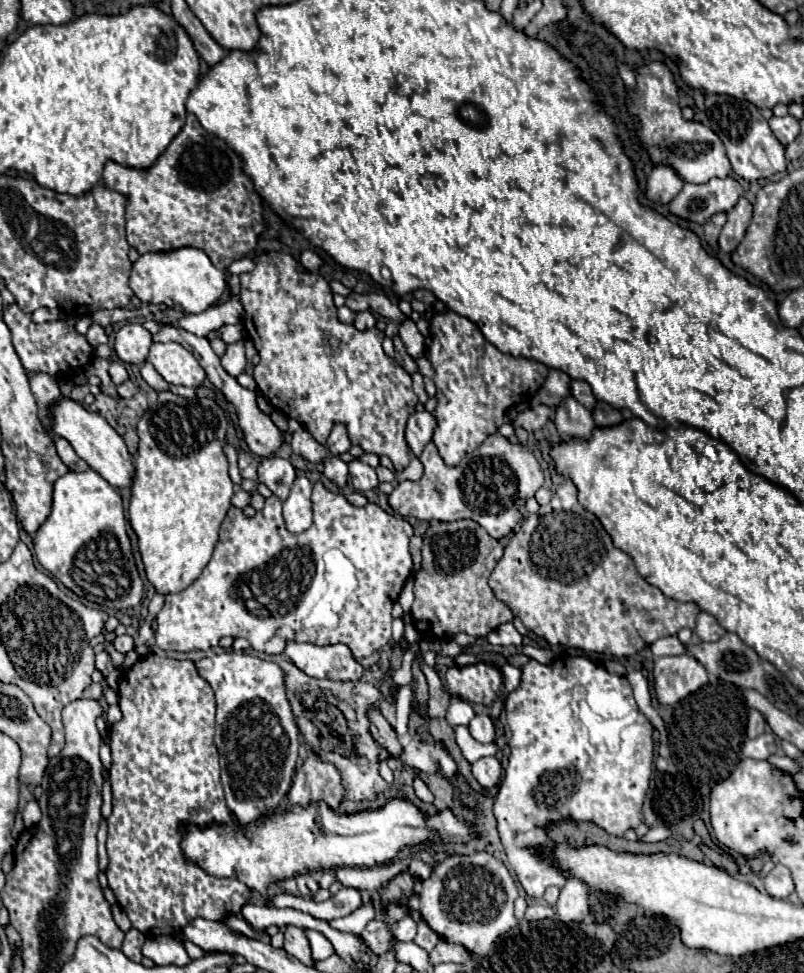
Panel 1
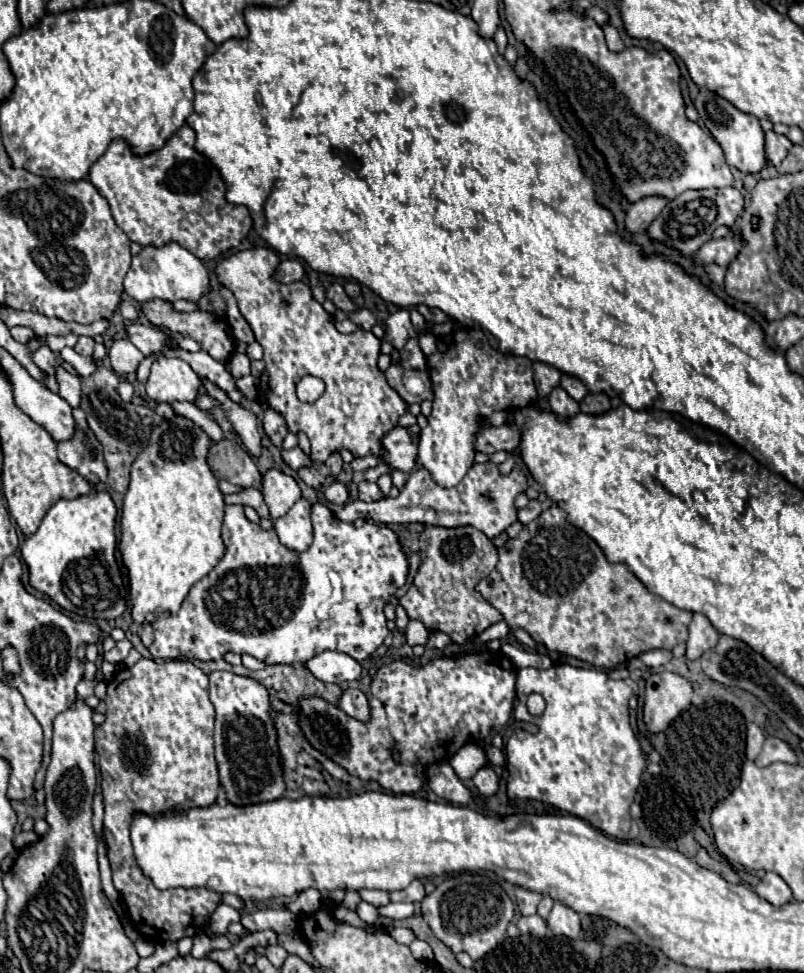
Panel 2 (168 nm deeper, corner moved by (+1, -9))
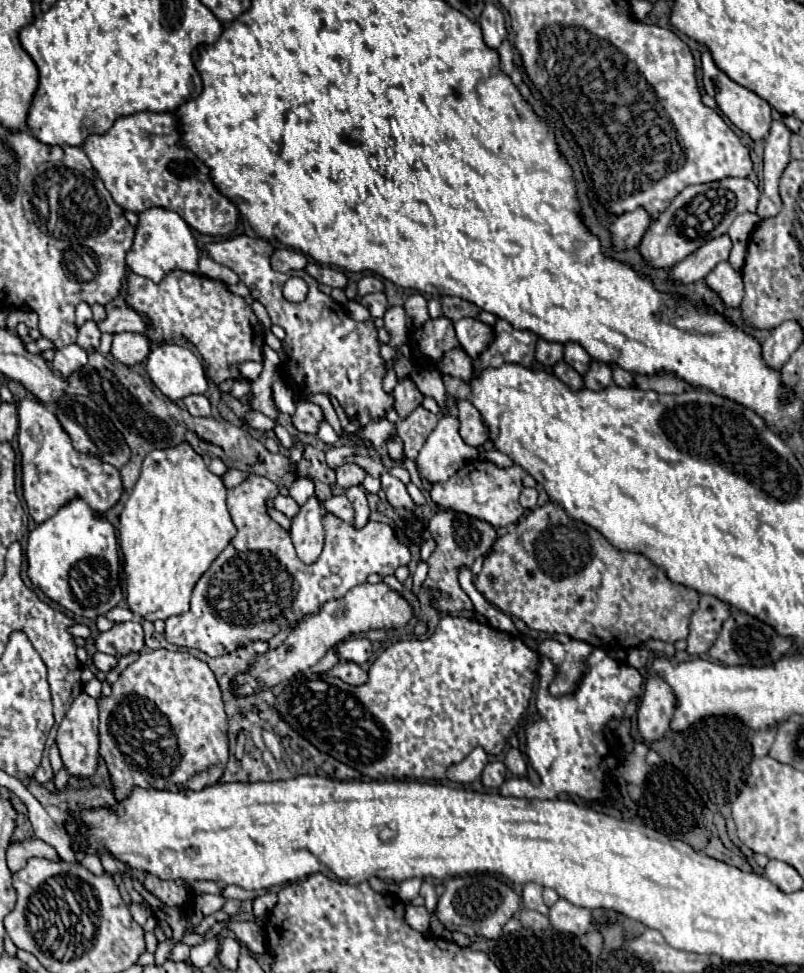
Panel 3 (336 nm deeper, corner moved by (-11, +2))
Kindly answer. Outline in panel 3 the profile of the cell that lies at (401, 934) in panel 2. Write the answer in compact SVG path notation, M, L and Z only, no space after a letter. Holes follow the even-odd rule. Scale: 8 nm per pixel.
M409 906L405 910L405 920L407 924L417 930L417 932L429 932L429 914L425 912L423 906Z

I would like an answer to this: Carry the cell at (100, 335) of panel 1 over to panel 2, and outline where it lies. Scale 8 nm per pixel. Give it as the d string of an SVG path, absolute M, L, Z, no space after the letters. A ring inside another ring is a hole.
M79 337L77 345L73 349L83 357L91 357L93 355L93 345L95 345L95 341L91 337Z

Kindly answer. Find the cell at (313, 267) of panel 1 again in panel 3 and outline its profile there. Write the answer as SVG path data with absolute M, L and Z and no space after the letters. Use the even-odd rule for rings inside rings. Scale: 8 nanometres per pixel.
M277 248L271 256L271 268L277 272L303 270L307 264L309 264L307 256L299 250L291 250L291 248Z

